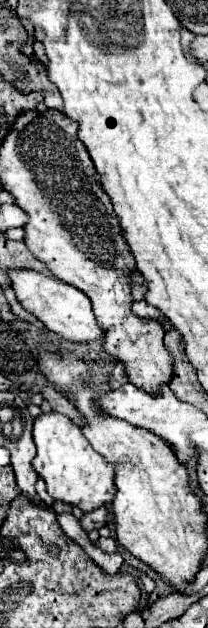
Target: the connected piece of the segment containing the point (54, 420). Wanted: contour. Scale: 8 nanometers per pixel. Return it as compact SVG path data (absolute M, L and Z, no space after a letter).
M48 412L34 420L34 444L38 454L32 462L38 476L46 482L46 492L64 504L80 508L84 514L114 500L114 468L86 442L82 430L64 414Z

